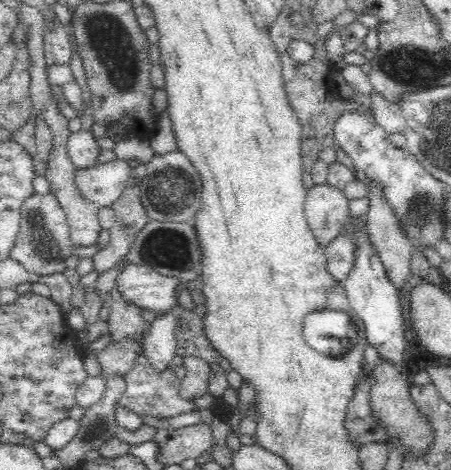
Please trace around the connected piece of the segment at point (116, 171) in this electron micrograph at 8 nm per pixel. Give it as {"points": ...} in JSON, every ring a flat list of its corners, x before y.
{"points":[[117,158,90,169,78,168,78,191,98,207,111,207,131,176,132,169,127,161]]}

